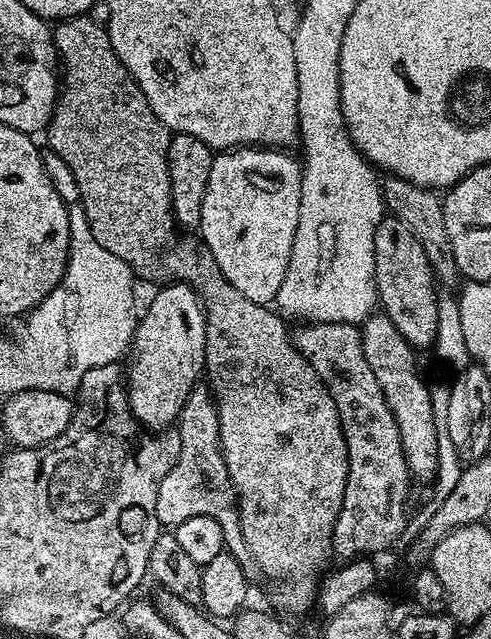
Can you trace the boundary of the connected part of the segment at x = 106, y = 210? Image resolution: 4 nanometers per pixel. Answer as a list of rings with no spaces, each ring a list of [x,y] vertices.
[[[82,16],[62,18],[52,31],[53,47],[57,49],[63,73],[59,78],[60,93],[47,127],[48,149],[63,156],[67,168],[71,168],[71,176],[75,176],[79,184],[79,204],[85,209],[87,224],[91,224],[91,236],[95,236],[107,252],[115,252],[138,279],[146,278],[156,284],[185,282],[197,291],[201,307],[205,309],[207,386],[217,403],[221,451],[237,494],[237,515],[243,528],[243,540],[247,540],[254,567],[273,581],[276,609],[301,614],[316,603],[321,565],[325,557],[330,557],[333,525],[339,508],[343,508],[349,465],[335,400],[315,368],[311,368],[309,361],[297,350],[291,330],[285,327],[286,319],[268,305],[247,300],[235,284],[227,281],[219,264],[215,264],[215,256],[211,256],[200,237],[180,238],[177,235],[179,223],[173,217],[168,160],[171,132],[157,119],[131,72],[127,72],[119,56],[115,56],[108,29],[93,18]]]

